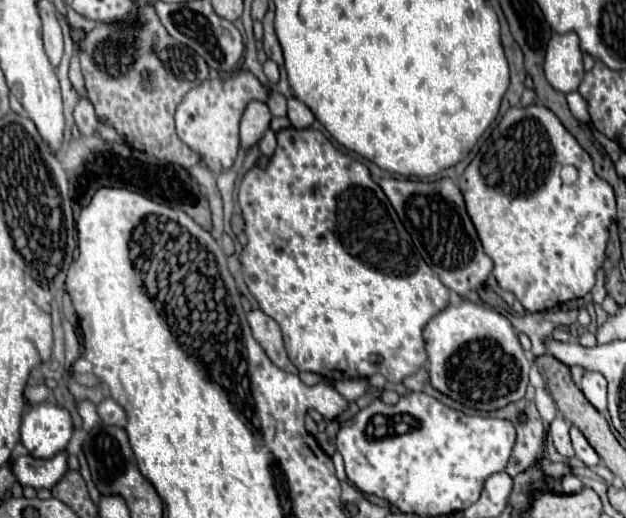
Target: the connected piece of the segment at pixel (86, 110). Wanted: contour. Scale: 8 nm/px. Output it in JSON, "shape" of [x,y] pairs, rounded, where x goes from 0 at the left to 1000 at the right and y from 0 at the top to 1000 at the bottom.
{"shape":[[[134,181],[134,189],[128,189],[128,197],[121,201],[121,208],[118,208],[118,232],[121,232],[125,251],[134,263],[144,263],[144,259],[150,259],[160,247],[157,224],[150,216],[150,205],[147,205],[141,181]]]}

